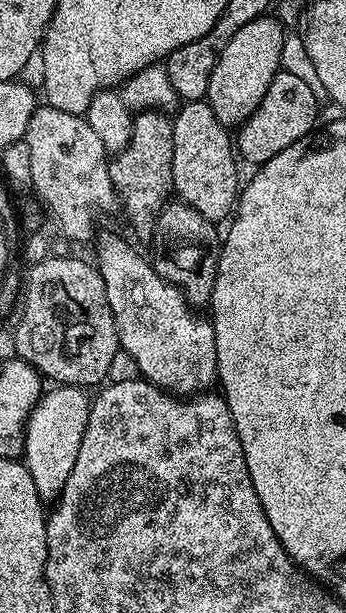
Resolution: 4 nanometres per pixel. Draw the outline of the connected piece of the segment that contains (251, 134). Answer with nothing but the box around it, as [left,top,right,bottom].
[234,70,318,166]

